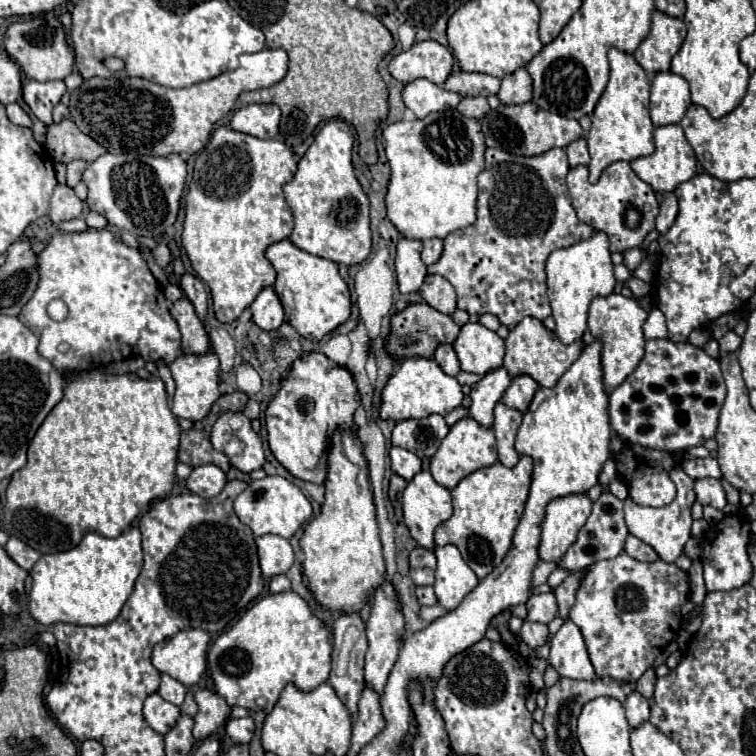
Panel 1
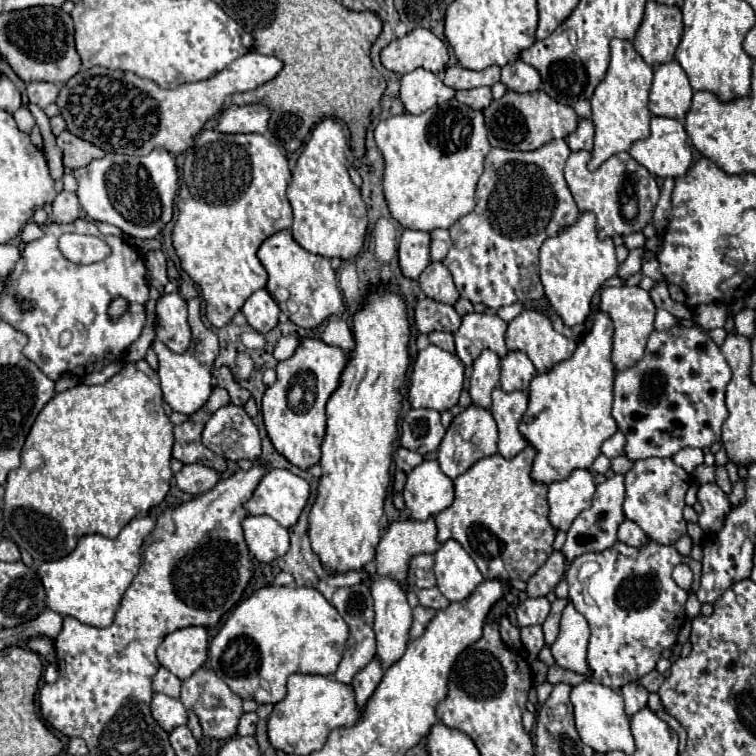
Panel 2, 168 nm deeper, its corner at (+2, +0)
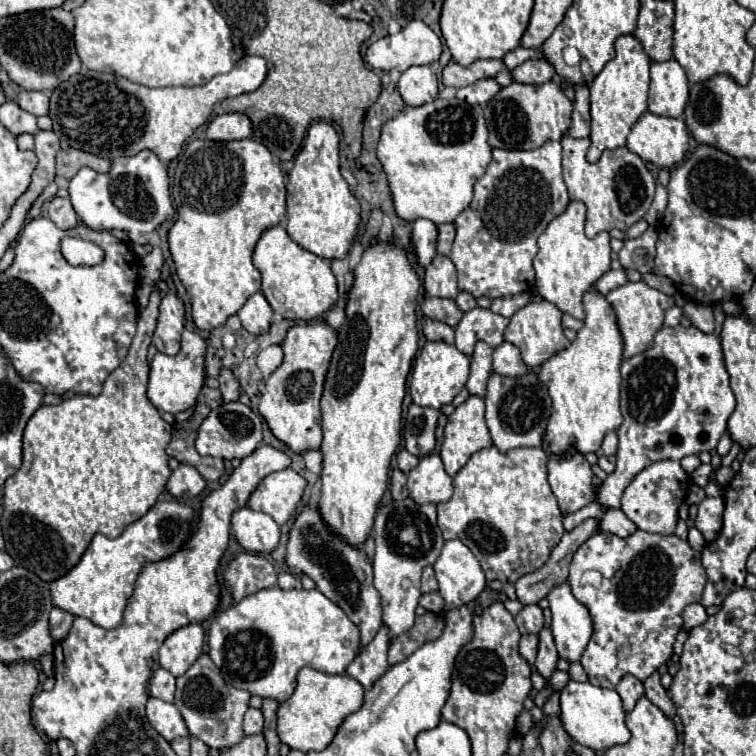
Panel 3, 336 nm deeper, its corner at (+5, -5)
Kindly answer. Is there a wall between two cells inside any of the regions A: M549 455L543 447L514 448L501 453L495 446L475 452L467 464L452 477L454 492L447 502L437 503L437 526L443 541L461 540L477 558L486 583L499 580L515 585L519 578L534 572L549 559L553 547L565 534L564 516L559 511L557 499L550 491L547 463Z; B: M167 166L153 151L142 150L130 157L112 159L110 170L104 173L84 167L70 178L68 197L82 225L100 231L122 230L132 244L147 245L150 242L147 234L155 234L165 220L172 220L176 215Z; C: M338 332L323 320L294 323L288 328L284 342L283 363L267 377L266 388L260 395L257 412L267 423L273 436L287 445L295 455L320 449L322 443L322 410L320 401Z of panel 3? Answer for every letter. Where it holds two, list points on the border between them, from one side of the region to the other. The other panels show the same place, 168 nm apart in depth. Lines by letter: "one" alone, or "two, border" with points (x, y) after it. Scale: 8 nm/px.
A: one
B: one
C: one

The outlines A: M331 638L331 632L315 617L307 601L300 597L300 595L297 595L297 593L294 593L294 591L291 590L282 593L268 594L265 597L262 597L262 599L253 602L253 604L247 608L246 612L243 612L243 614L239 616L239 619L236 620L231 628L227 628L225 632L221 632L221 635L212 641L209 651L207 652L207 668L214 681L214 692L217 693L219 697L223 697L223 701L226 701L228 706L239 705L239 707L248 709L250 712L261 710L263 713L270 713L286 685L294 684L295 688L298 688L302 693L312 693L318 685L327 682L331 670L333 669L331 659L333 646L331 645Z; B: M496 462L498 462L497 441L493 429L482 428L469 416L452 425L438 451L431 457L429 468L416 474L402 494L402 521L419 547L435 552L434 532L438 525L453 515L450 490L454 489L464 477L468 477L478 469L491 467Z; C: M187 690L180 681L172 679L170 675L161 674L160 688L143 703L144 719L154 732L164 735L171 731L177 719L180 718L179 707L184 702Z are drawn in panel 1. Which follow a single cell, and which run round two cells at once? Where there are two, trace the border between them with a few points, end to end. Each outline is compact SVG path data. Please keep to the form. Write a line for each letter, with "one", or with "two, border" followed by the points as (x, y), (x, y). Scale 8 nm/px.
A: one
B: two, border (429, 469), (431, 476), (440, 485), (449, 490)
C: two, border (156, 692), (167, 700), (178, 708)

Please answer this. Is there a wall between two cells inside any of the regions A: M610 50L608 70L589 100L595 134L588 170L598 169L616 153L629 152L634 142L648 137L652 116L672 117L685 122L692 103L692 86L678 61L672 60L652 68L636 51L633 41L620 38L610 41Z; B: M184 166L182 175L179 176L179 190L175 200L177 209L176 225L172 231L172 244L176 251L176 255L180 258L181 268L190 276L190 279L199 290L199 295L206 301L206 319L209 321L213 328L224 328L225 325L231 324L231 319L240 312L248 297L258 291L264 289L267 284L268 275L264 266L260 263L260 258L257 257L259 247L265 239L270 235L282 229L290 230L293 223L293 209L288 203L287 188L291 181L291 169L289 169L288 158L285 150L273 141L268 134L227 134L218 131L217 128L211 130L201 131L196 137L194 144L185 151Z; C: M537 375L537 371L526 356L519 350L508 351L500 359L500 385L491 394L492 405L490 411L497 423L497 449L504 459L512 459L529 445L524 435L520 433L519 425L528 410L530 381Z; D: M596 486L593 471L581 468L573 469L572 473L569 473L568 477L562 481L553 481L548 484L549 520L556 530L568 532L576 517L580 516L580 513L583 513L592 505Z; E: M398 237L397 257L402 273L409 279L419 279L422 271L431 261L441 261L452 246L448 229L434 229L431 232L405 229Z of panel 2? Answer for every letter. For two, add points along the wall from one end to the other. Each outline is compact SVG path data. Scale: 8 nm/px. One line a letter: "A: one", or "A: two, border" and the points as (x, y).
A: two, border (653, 68), (653, 78), (648, 92), (648, 109), (653, 115)
B: one
C: two, border (499, 387), (507, 392), (516, 389), (527, 390)
D: one
E: two, border (430, 232), (429, 257), (431, 260)

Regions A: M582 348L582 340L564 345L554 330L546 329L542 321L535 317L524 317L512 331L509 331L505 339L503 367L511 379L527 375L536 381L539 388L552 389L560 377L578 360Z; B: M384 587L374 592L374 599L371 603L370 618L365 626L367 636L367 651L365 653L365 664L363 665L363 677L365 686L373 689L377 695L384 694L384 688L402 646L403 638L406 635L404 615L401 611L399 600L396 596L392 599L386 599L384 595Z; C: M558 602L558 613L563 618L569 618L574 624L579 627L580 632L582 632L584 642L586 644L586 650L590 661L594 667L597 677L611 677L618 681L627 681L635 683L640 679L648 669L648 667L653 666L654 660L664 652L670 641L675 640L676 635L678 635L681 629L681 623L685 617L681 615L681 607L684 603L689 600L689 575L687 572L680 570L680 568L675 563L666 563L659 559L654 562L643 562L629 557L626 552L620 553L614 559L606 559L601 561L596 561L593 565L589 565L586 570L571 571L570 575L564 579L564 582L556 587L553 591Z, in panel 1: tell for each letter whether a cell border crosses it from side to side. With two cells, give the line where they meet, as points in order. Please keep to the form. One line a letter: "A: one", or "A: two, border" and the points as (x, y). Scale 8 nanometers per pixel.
A: one
B: one
C: two, border (585, 570), (581, 583), (575, 593), (575, 600), (569, 608), (568, 617)

